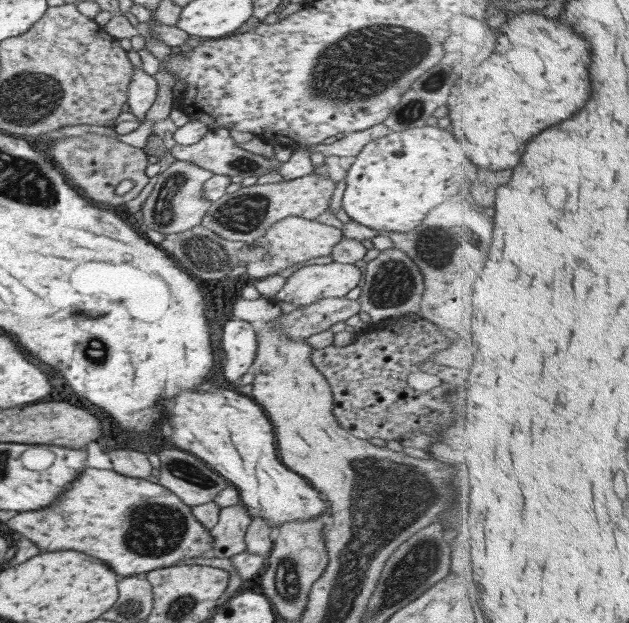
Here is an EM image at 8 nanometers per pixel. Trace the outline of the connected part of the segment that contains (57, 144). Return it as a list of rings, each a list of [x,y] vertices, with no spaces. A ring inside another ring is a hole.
[[[87,133],[81,136],[73,136],[65,139],[57,139],[51,143],[49,154],[53,156],[55,163],[63,168],[61,170],[71,184],[79,186],[91,200],[101,204],[119,206],[133,200],[149,184],[149,177],[145,169],[149,164],[147,153],[143,149],[132,147],[115,137],[109,137],[97,133]],[[123,180],[133,180],[135,186],[130,192],[123,195],[115,194],[115,189]]]

